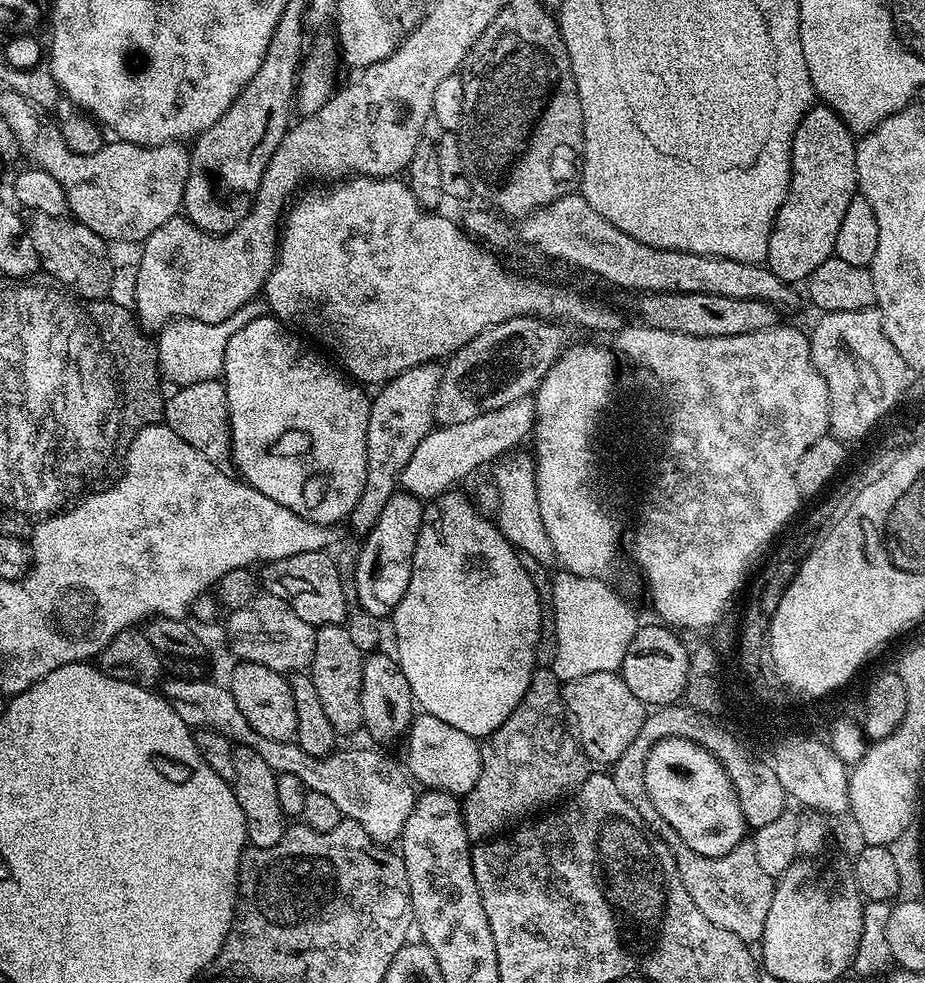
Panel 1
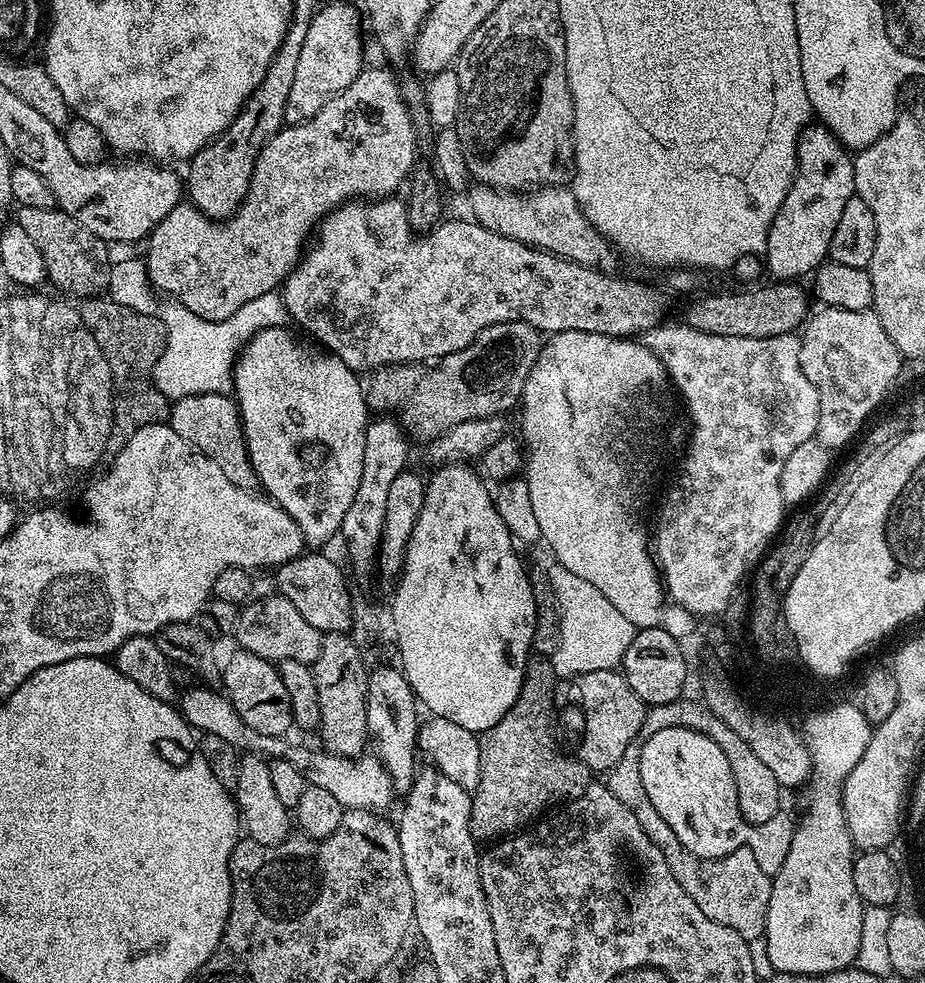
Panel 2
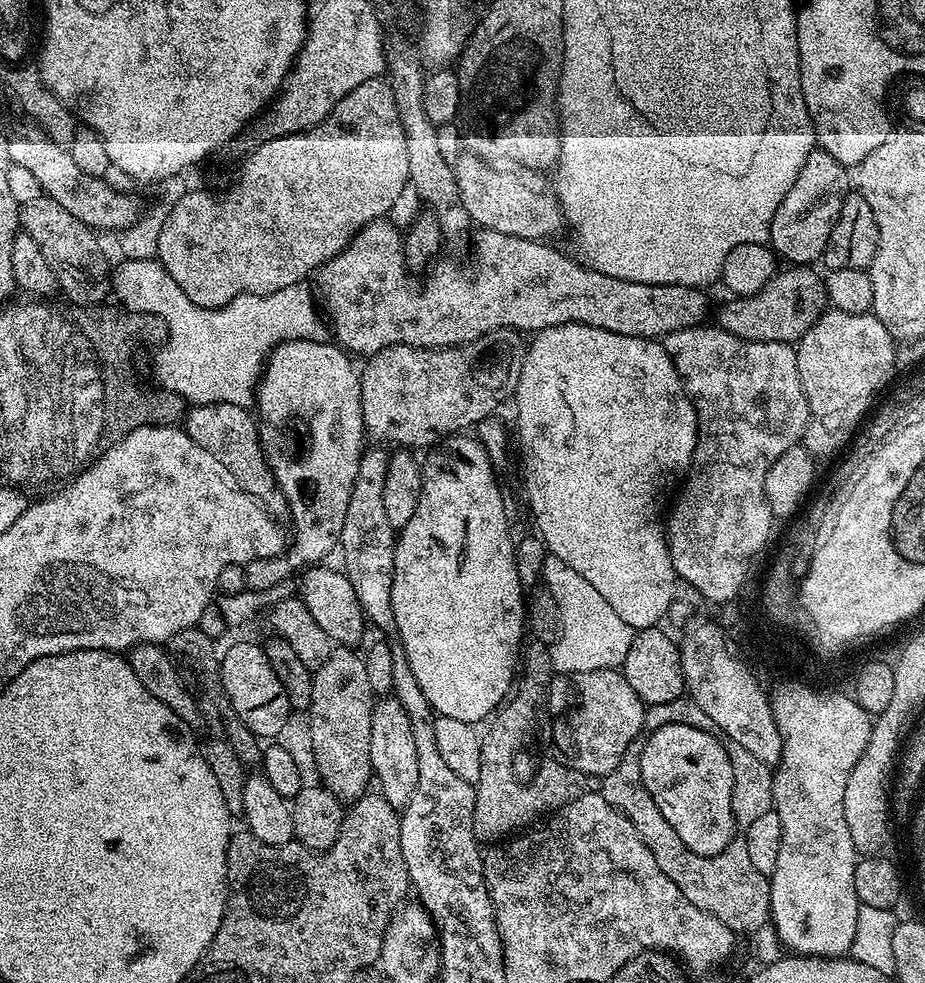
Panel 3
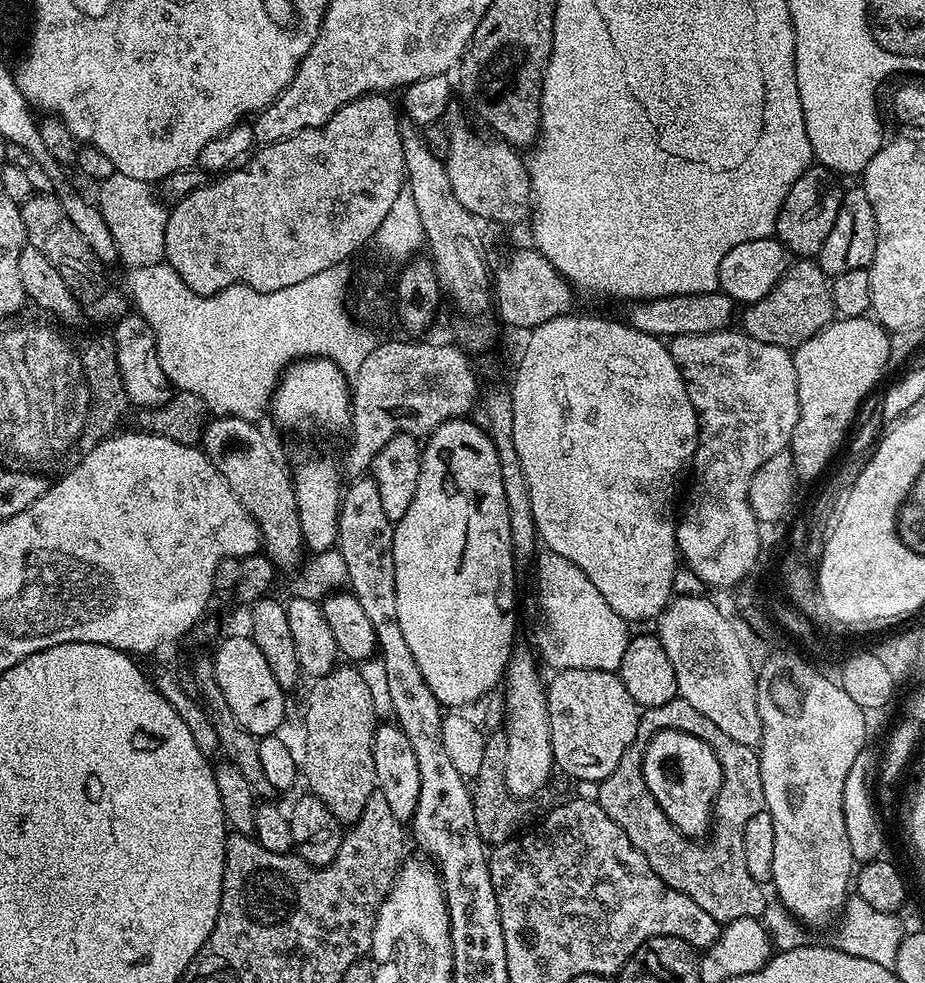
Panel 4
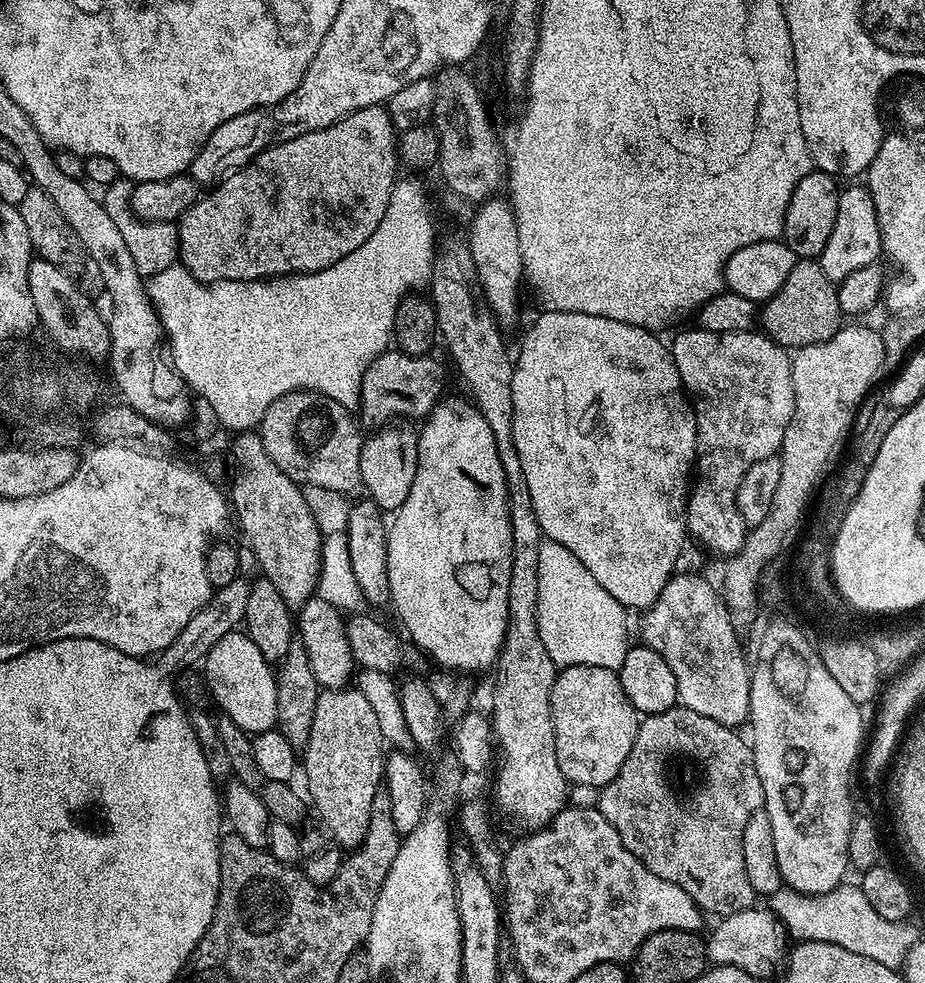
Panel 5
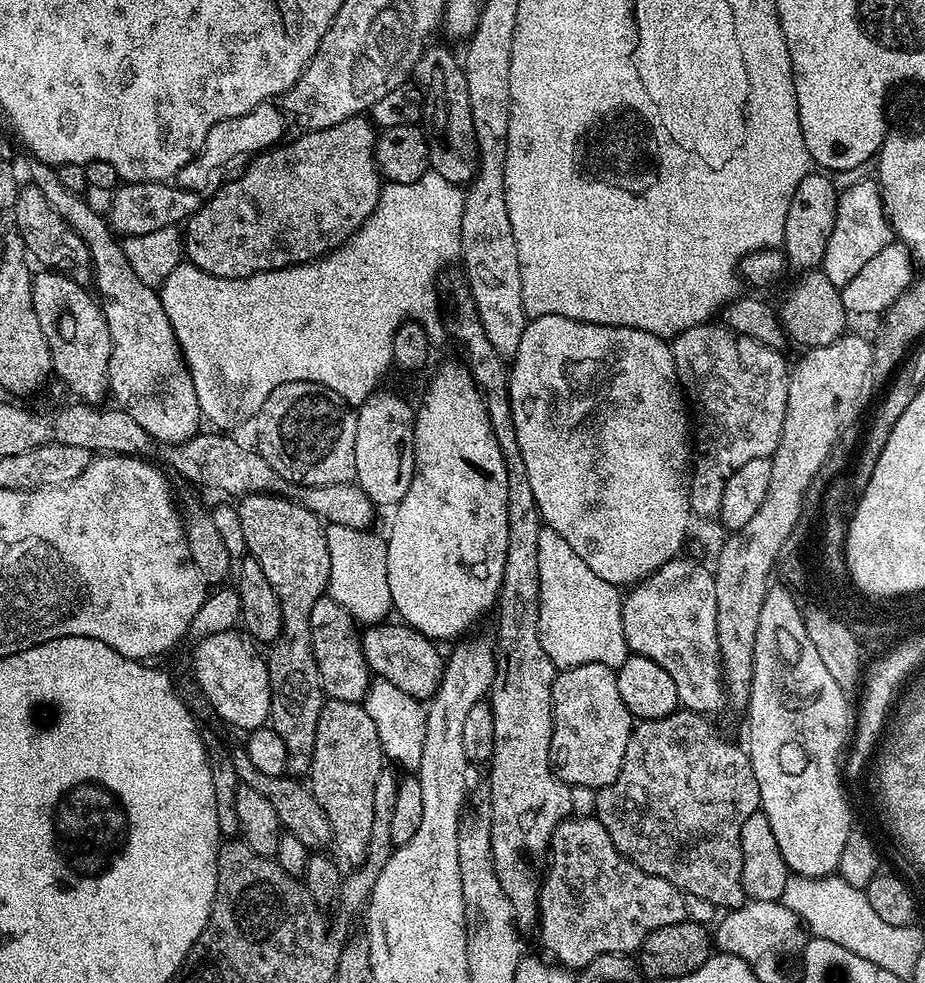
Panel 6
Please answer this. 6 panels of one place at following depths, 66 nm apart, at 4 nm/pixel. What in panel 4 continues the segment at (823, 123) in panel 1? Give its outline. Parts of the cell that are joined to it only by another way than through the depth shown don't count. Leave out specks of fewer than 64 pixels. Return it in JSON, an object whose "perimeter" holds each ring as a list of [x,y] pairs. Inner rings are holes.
{"perimeter":[[[810,166],[790,186],[790,194],[786,194],[786,202],[782,202],[782,210],[778,214],[775,235],[785,245],[789,253],[796,258],[819,257],[830,229],[834,227],[834,218],[838,218],[841,189],[836,189],[827,168]]]}

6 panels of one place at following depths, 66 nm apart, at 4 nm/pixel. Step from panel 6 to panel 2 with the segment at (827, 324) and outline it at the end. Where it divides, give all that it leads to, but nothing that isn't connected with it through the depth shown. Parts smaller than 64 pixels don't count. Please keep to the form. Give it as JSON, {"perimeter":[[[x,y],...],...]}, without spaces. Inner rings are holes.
{"perimeter":[[[768,282],[765,288],[754,288],[758,286],[752,286],[749,292],[716,292],[713,296],[700,296],[697,295],[692,305],[685,310],[684,316],[682,316],[683,323],[689,324],[694,330],[702,330],[706,334],[722,334],[726,338],[774,338],[778,334],[786,334],[787,332],[795,333],[797,329],[801,327],[807,321],[810,315],[810,307],[808,308],[808,296],[799,287],[801,286],[796,282]]]}

